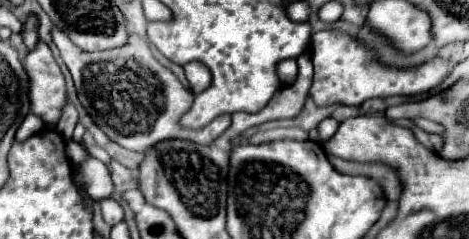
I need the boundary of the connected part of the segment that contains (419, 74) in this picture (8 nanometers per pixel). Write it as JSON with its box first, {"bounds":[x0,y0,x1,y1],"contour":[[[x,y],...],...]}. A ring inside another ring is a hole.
{"bounds":[309,30,451,106],"contour":[[[323,30],[313,34],[311,60],[315,66],[315,76],[313,76],[313,86],[309,90],[309,96],[315,100],[317,106],[329,106],[329,104],[359,106],[369,98],[387,98],[397,94],[401,96],[423,94],[437,88],[451,70],[451,64],[445,60],[431,60],[411,70],[385,68],[381,64],[367,66],[367,50],[359,46],[355,40],[351,40],[349,36],[335,30]]]}

